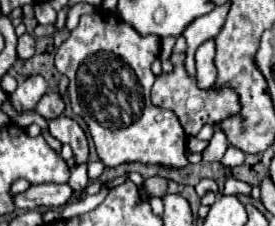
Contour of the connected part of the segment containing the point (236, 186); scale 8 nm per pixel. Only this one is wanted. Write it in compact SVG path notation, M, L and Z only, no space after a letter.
M227 178L225 188L223 188L223 194L245 194L245 196L249 196L249 192L251 192L251 186L237 180L237 178Z

